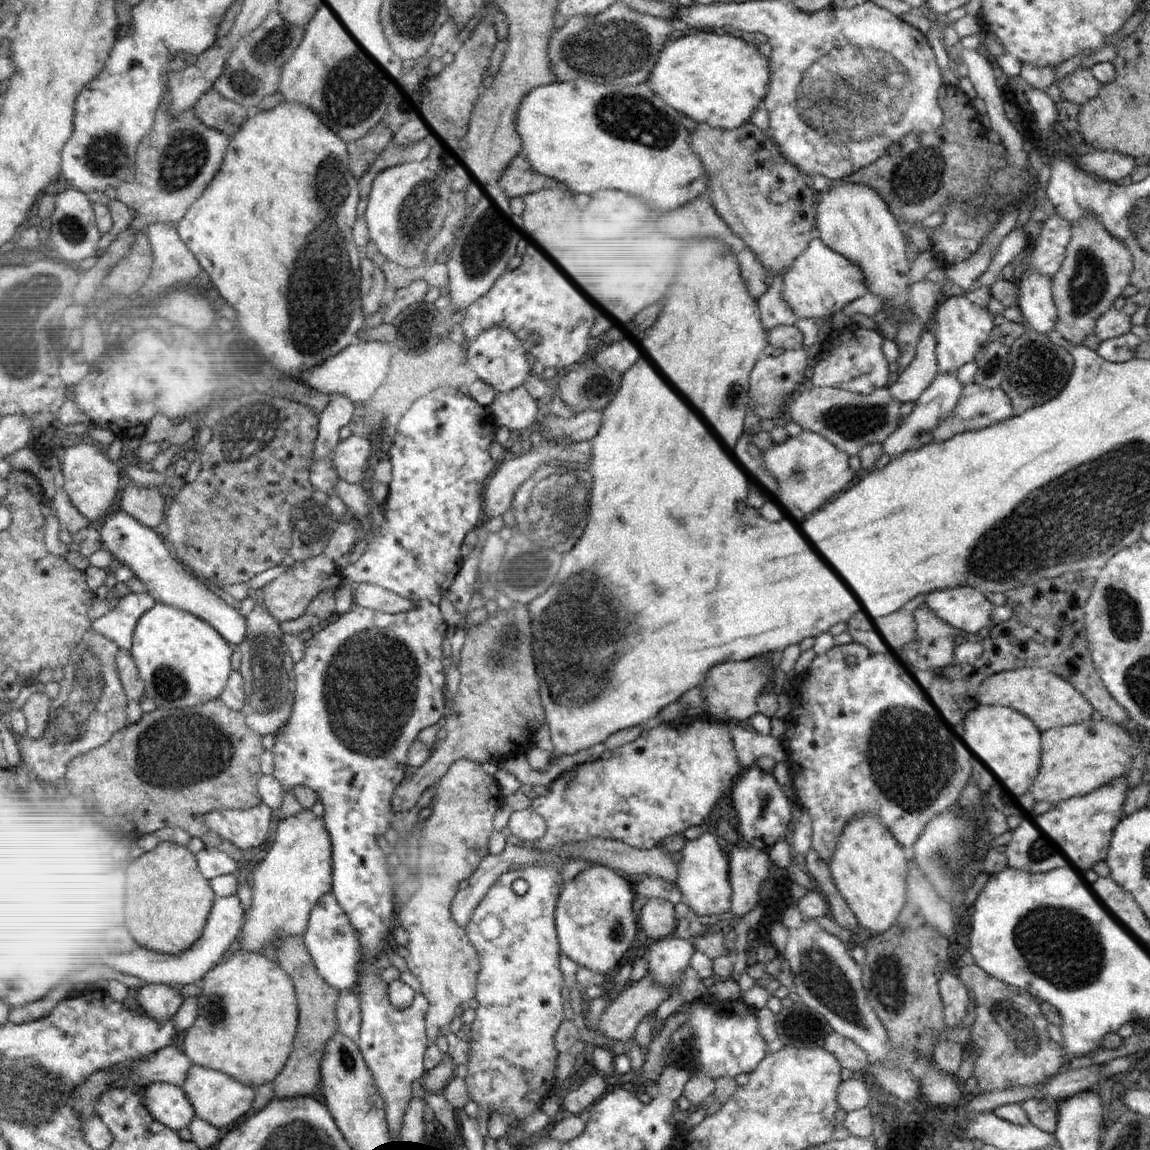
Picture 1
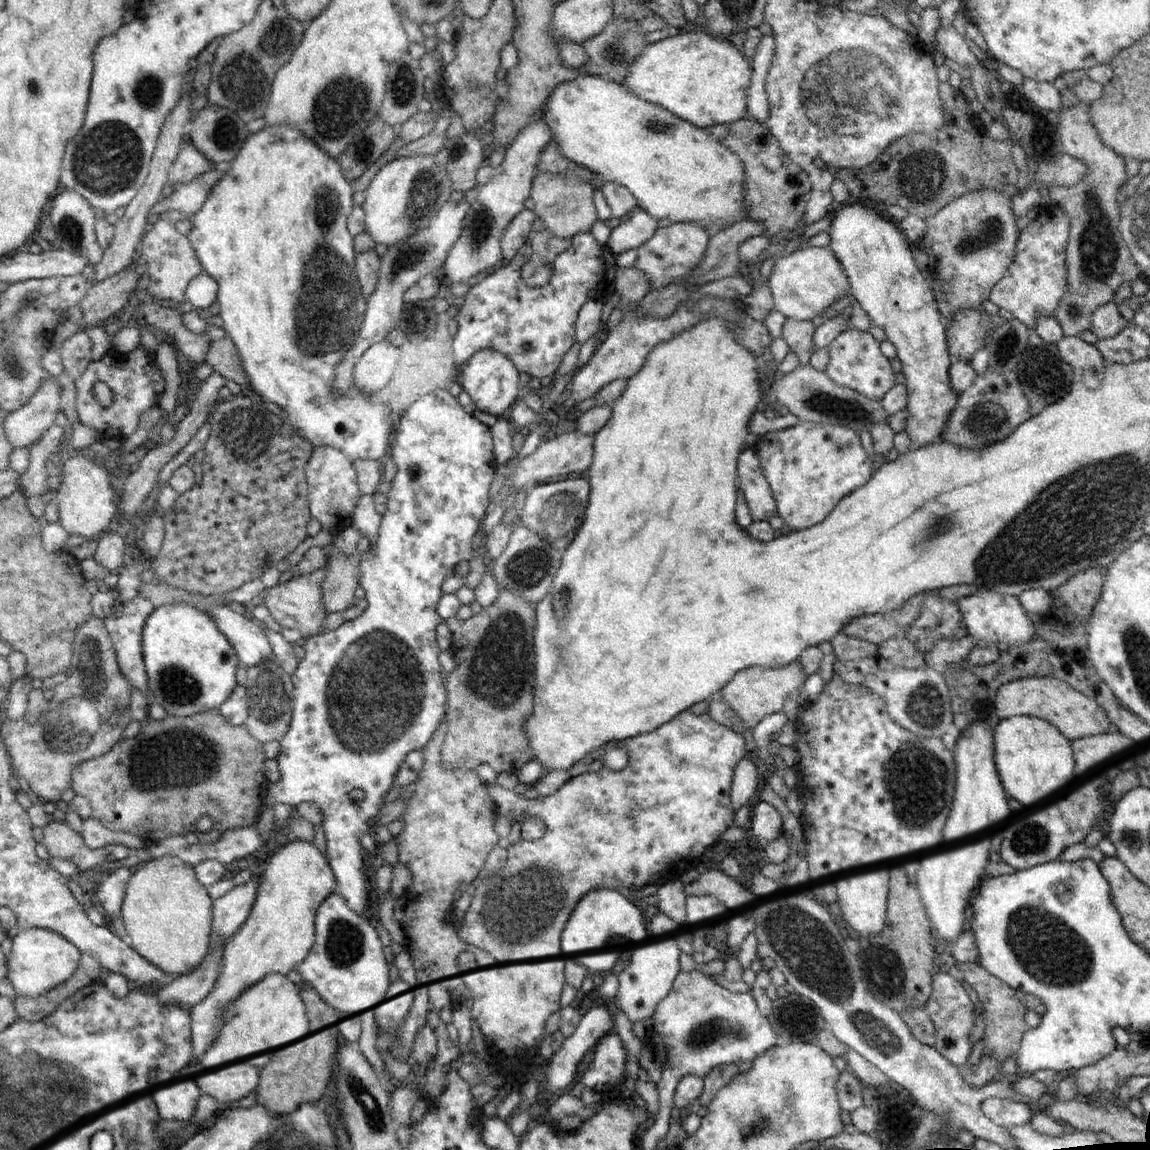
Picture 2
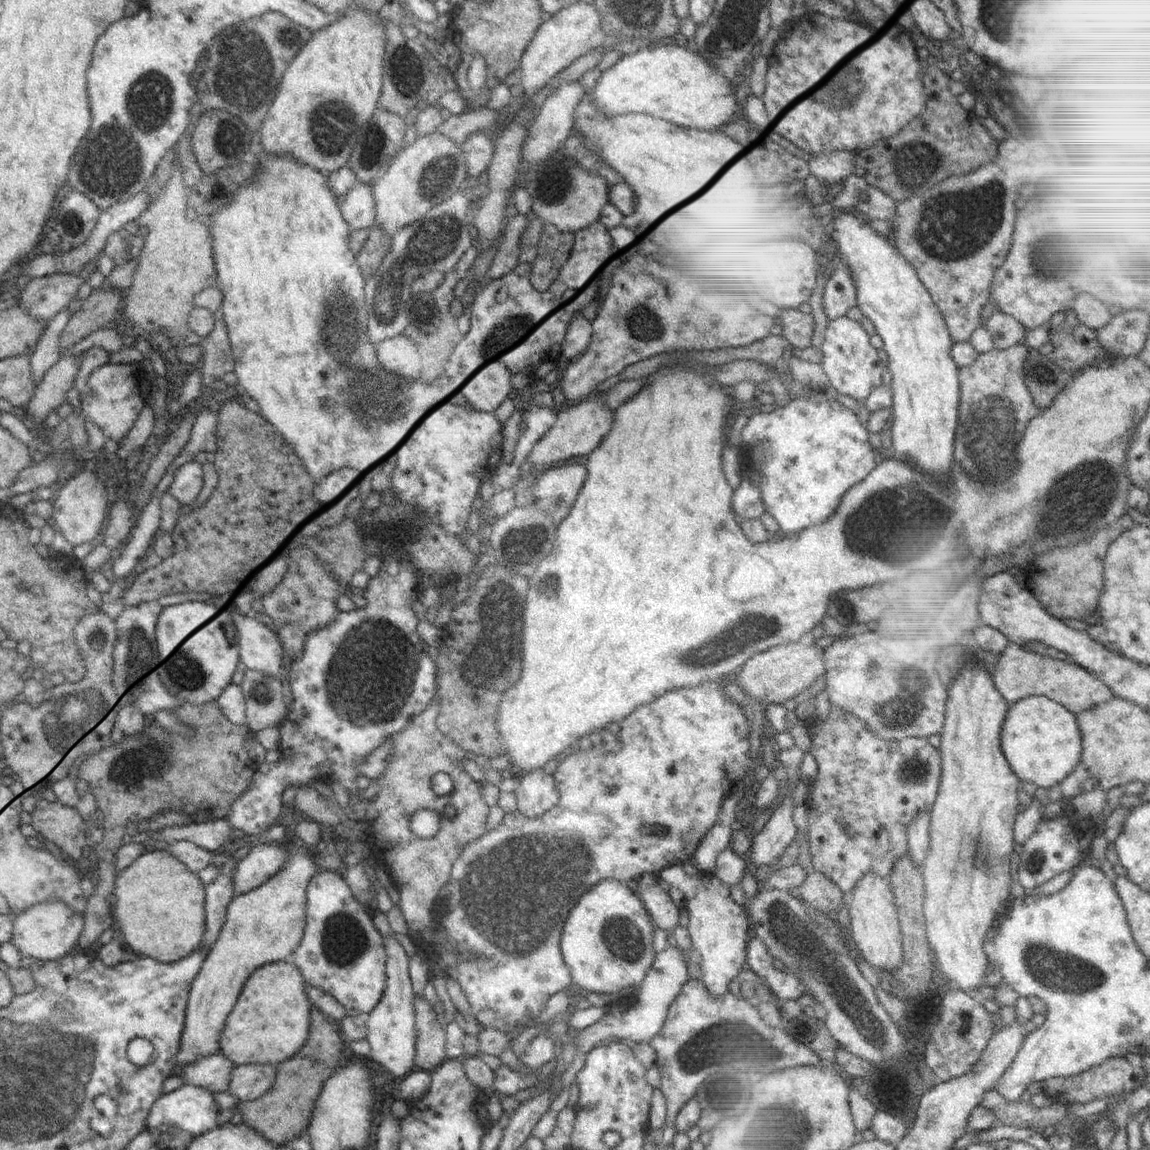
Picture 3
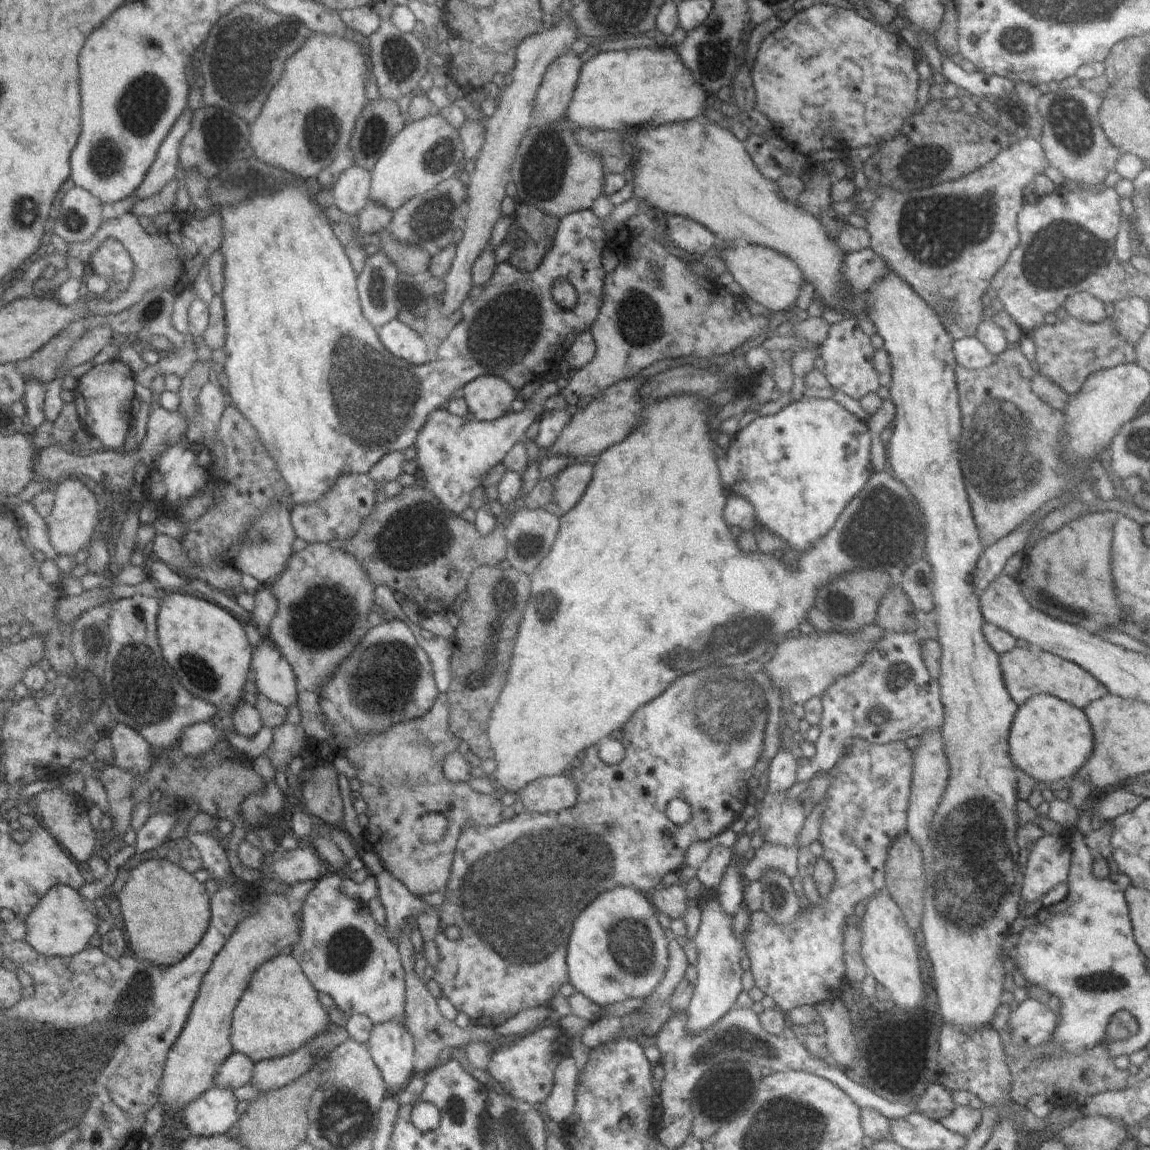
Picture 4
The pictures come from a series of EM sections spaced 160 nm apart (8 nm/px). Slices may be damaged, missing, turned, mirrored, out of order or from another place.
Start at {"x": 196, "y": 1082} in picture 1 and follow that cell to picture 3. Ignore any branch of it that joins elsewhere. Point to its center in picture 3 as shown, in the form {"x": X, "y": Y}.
{"x": 248, "y": 1083}

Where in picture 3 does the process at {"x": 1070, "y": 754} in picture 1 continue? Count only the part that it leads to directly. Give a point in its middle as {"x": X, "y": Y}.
{"x": 1121, "y": 744}

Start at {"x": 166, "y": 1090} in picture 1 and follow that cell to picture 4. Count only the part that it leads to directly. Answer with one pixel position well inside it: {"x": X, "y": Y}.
{"x": 215, "y": 1112}

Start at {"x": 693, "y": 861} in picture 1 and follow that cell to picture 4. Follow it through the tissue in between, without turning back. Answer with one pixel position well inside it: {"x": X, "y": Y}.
{"x": 720, "y": 950}

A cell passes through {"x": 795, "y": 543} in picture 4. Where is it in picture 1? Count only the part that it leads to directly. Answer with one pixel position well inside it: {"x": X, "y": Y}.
{"x": 813, "y": 472}

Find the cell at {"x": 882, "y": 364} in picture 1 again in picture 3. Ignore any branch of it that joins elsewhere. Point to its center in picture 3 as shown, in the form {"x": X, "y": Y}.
{"x": 852, "y": 363}

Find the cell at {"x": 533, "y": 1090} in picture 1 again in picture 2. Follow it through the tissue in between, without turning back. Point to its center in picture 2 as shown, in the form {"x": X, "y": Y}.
{"x": 610, "y": 829}

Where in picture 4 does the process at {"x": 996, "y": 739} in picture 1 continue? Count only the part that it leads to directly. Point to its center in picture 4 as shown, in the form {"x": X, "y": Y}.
{"x": 1050, "y": 740}

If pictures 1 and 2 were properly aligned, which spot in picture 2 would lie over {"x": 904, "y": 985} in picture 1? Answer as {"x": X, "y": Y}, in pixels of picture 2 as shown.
{"x": 892, "y": 977}

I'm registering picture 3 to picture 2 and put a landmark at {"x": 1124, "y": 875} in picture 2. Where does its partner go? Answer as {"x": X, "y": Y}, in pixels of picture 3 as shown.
{"x": 1128, "y": 889}

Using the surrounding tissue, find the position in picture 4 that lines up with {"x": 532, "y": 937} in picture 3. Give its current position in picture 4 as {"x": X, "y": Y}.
{"x": 534, "y": 939}

